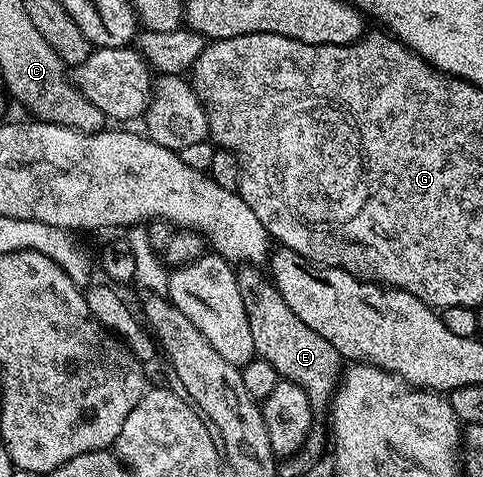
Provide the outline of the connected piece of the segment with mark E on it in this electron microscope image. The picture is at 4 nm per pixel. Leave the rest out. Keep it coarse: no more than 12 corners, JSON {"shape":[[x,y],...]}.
{"shape":[[258,267],[235,281],[255,355],[326,409],[344,357]]}

